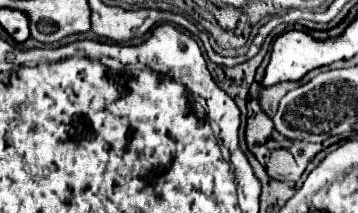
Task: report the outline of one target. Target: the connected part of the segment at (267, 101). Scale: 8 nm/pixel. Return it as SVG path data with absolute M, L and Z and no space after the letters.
M325 67L317 68L308 72L299 81L282 82L278 83L278 85L274 85L274 87L260 89L260 91L258 91L258 101L260 101L260 107L262 107L262 111L264 111L264 113L268 113L268 117L274 117L274 113L276 113L276 109L278 109L278 103L280 103L280 99L282 99L282 97L284 97L284 95L286 95L290 89L294 89L294 87L298 87L307 83L323 70L325 70Z

